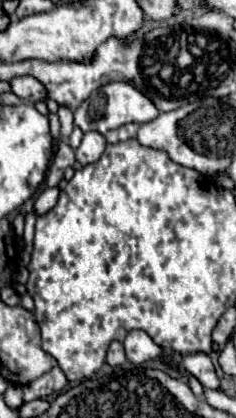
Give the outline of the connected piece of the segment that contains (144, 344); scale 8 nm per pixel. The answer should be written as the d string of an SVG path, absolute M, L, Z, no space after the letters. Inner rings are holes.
M145 331L127 333L123 345L125 345L127 359L131 363L135 363L135 365L141 365L141 363L145 363L149 359L157 359L163 353L163 349Z

